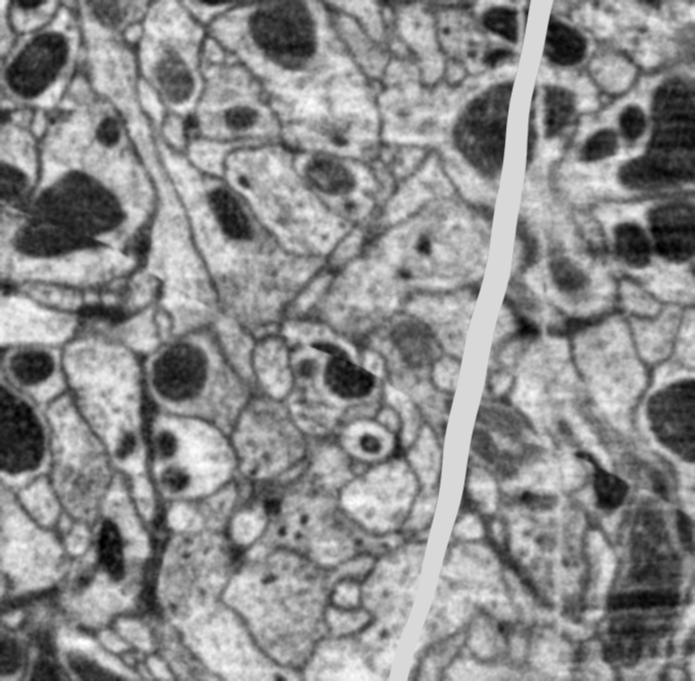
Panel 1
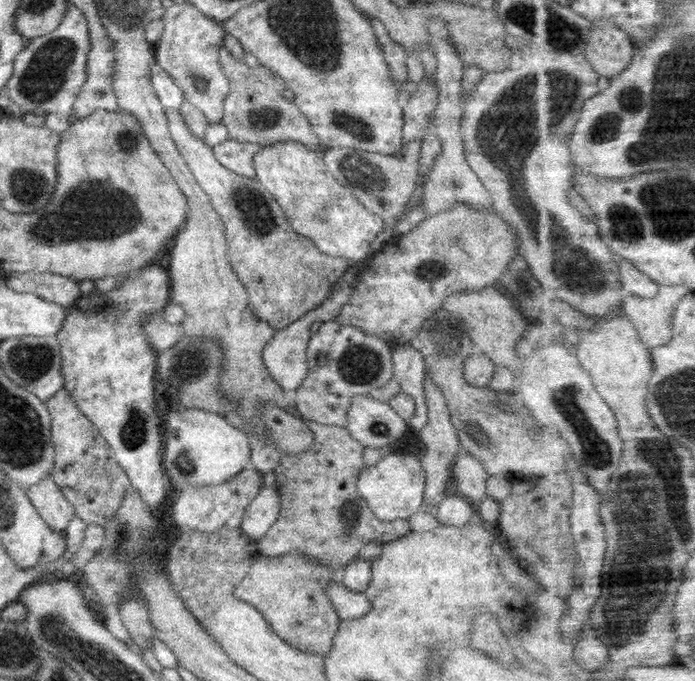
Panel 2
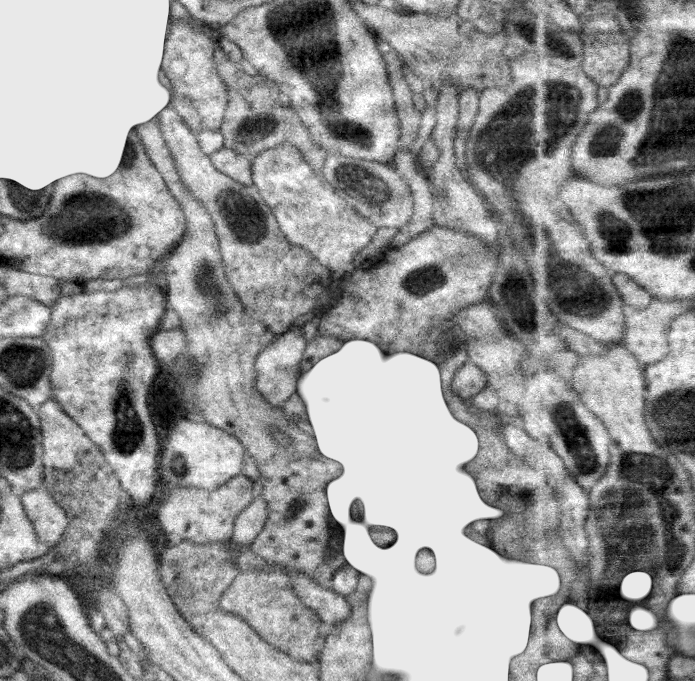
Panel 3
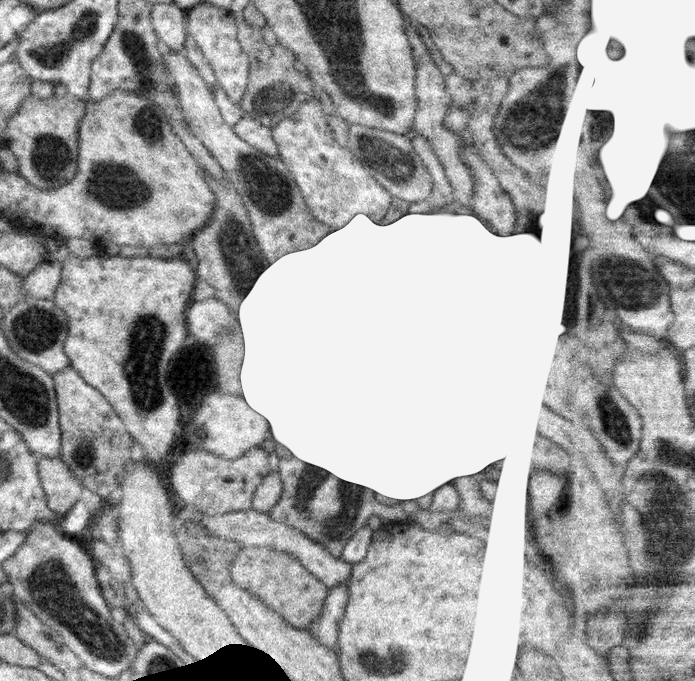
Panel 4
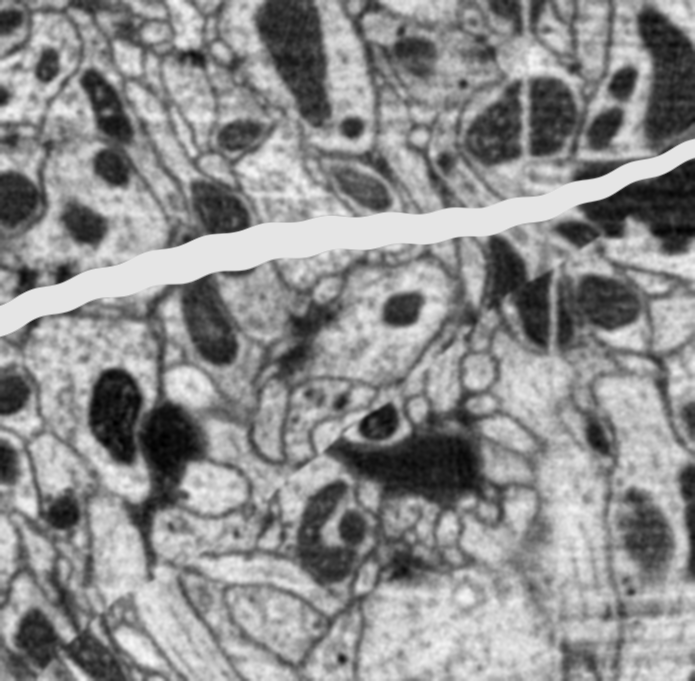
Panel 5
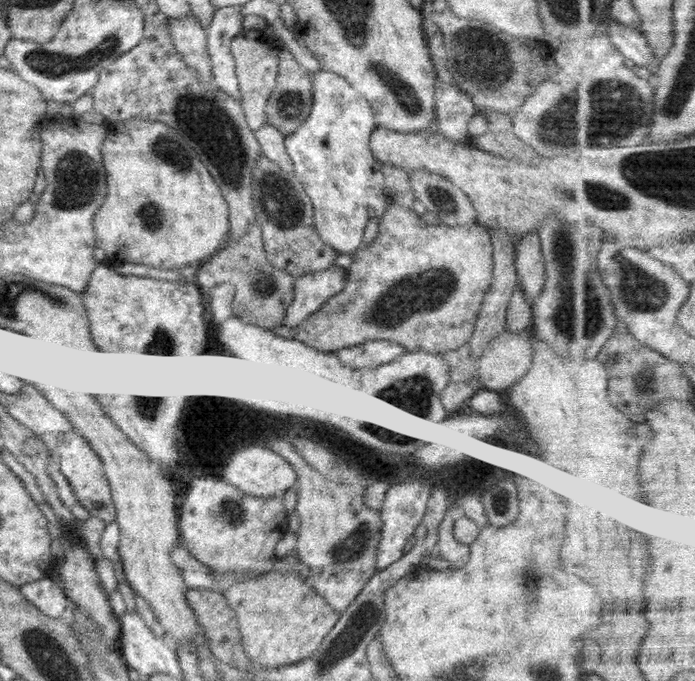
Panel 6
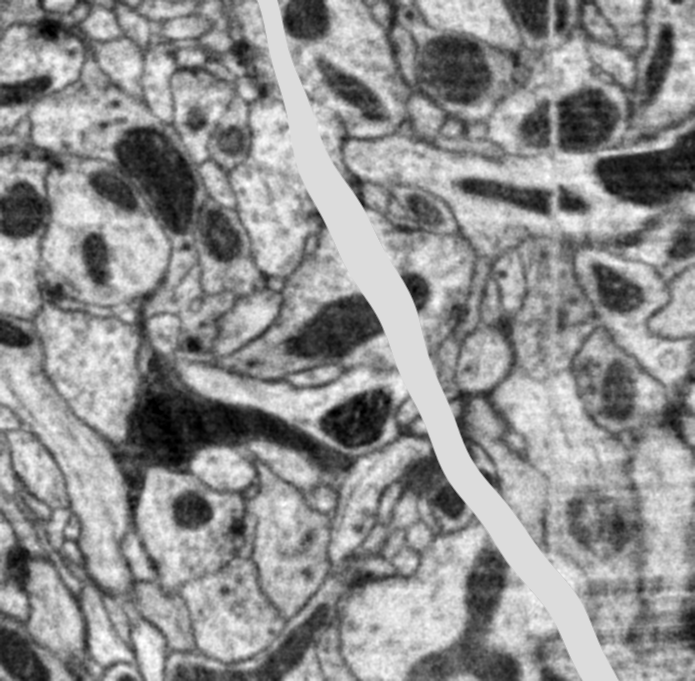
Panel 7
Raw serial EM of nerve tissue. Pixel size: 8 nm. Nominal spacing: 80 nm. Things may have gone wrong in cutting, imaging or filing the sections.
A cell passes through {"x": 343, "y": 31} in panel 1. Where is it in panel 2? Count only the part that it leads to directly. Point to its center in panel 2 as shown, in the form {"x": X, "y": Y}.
{"x": 394, "y": 54}

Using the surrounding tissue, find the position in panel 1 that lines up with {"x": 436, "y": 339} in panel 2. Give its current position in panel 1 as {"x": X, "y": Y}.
{"x": 407, "y": 344}

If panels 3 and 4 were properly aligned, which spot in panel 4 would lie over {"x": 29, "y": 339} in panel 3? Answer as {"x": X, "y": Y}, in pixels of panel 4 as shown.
{"x": 48, "y": 302}

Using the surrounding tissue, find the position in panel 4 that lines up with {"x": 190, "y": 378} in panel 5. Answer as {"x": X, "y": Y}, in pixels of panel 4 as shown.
{"x": 223, "y": 316}

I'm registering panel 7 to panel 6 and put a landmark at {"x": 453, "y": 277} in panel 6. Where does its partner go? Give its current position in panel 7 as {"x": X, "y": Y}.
{"x": 430, "y": 281}

